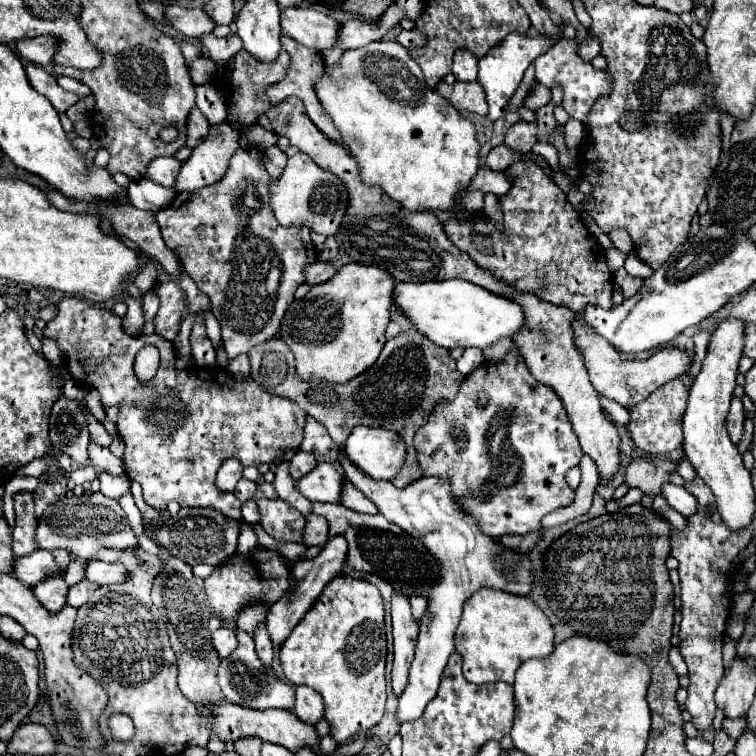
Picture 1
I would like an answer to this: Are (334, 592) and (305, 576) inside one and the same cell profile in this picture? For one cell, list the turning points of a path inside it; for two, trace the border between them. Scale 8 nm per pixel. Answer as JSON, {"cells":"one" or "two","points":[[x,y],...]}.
{"cells":"two","points":[[280,649],[296,627],[296,624],[304,618],[306,612],[318,601],[324,588],[336,576],[343,575]]}

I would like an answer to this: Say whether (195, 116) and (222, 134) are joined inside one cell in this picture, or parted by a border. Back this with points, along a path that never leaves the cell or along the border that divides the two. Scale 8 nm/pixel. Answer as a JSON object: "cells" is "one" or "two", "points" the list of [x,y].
{"cells":"two","points":[[193,149],[196,148],[196,146],[199,146],[202,142],[204,142],[204,140],[206,140],[206,138],[209,136],[211,125]]}

